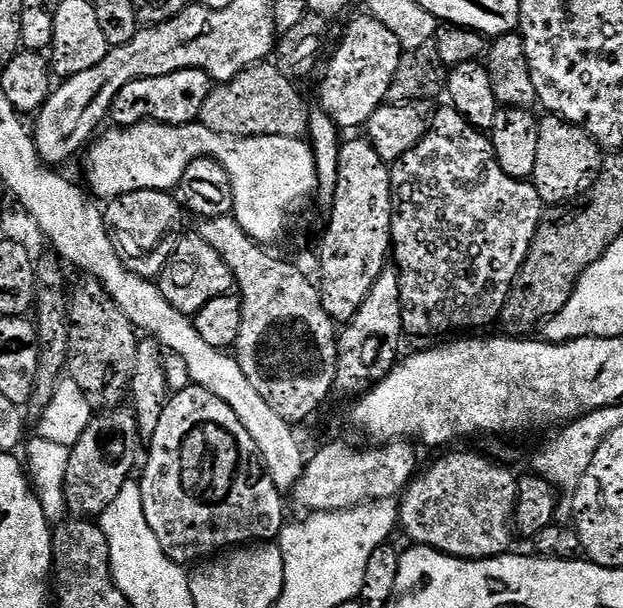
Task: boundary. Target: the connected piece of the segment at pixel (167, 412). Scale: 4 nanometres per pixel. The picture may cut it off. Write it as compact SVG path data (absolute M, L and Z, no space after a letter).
M196 384L176 391L165 403L155 436L147 439L147 446L149 455L145 458L145 471L139 475L143 516L147 516L155 540L163 544L163 552L167 552L170 560L193 564L230 548L280 539L281 528L287 522L282 491L275 488L265 471L255 440L251 440L239 416L235 416L219 396Z

